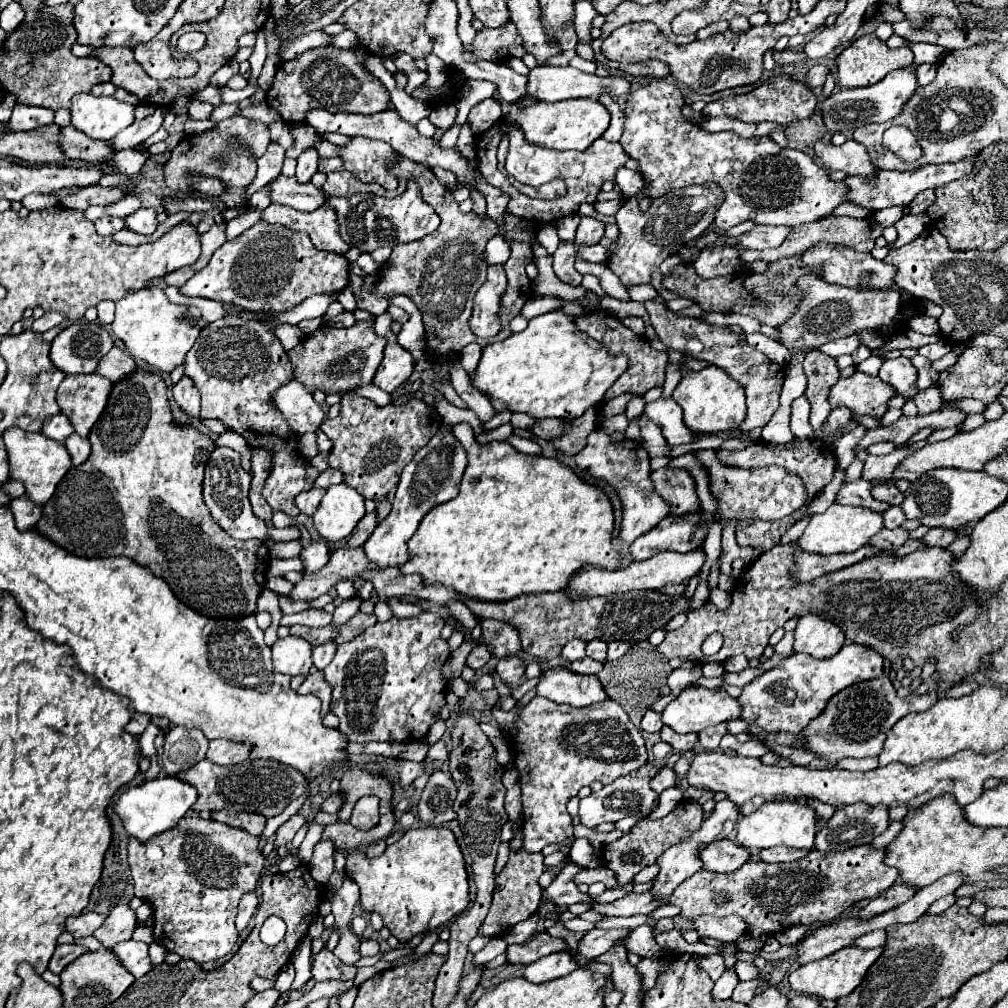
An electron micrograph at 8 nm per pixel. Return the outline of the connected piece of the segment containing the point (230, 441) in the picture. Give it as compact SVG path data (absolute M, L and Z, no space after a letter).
M228 430L224 434L220 434L220 438L216 440L216 446L230 446L234 448L236 452L240 452L244 458L242 458L242 464L248 468L250 472L250 454L252 454L252 448L248 448L248 442L244 442L244 438L240 438L240 434Z

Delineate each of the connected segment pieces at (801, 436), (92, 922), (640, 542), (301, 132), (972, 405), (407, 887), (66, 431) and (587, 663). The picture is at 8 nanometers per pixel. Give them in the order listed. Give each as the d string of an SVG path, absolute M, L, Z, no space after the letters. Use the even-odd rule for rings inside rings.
M800 396L792 402L792 416L790 416L790 426L798 440L814 440L816 438L808 418L810 418L810 402L806 396Z
M88 912L88 914L80 914L76 918L68 918L66 920L66 930L78 940L78 938L90 936L96 928L102 926L102 922L104 922L104 916L102 914Z
M690 514L684 518L666 516L658 526L654 526L650 532L634 540L634 544L630 546L630 554L634 560L648 560L666 550L672 552L696 550L698 546L702 546L708 532L704 528L704 522L706 522L704 514Z
M304 122L292 126L292 128L290 128L290 134L292 134L292 138L294 138L294 144L292 144L292 148L286 150L286 158L298 158L306 148L316 146L316 144L320 144L320 142L326 140L326 138L318 136L318 132L312 130L312 128L310 128L308 124L304 124Z
M972 398L958 400L958 402L942 402L942 408L948 408L948 406L956 406L956 408L964 410L966 414L978 414L978 412L984 412L984 408L986 408L982 402L972 400Z
M410 828L378 858L368 860L364 852L346 854L346 876L360 886L360 904L378 912L384 926L406 942L418 934L432 932L468 908L468 872L462 850L450 828Z
M54 414L52 418L44 420L44 426L40 432L44 432L44 436L48 436L56 442L64 442L74 432L74 428L64 414Z
M582 658L582 660L576 660L576 662L570 662L566 664L572 672L578 672L578 674L598 674L602 670L602 664L592 660L592 658Z

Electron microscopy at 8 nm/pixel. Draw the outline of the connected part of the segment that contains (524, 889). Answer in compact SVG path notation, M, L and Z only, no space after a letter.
M524 848L520 850L510 850L510 856L508 856L508 862L504 864L504 868L496 874L496 888L494 894L492 894L492 906L490 906L490 912L484 920L484 924L480 926L478 934L484 934L484 936L498 936L500 932L504 930L510 930L514 924L530 918L538 906L540 906L540 896L542 896L542 888L538 884L538 878L540 874L544 872L544 864L542 864L544 856L542 852L528 852Z

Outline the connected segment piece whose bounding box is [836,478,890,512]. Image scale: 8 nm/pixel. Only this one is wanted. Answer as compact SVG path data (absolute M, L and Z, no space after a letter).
M854 480L850 484L844 484L836 496L836 502L840 504L850 504L850 506L866 506L876 512L886 512L890 506L888 502L876 502L870 494L870 482L866 480Z

